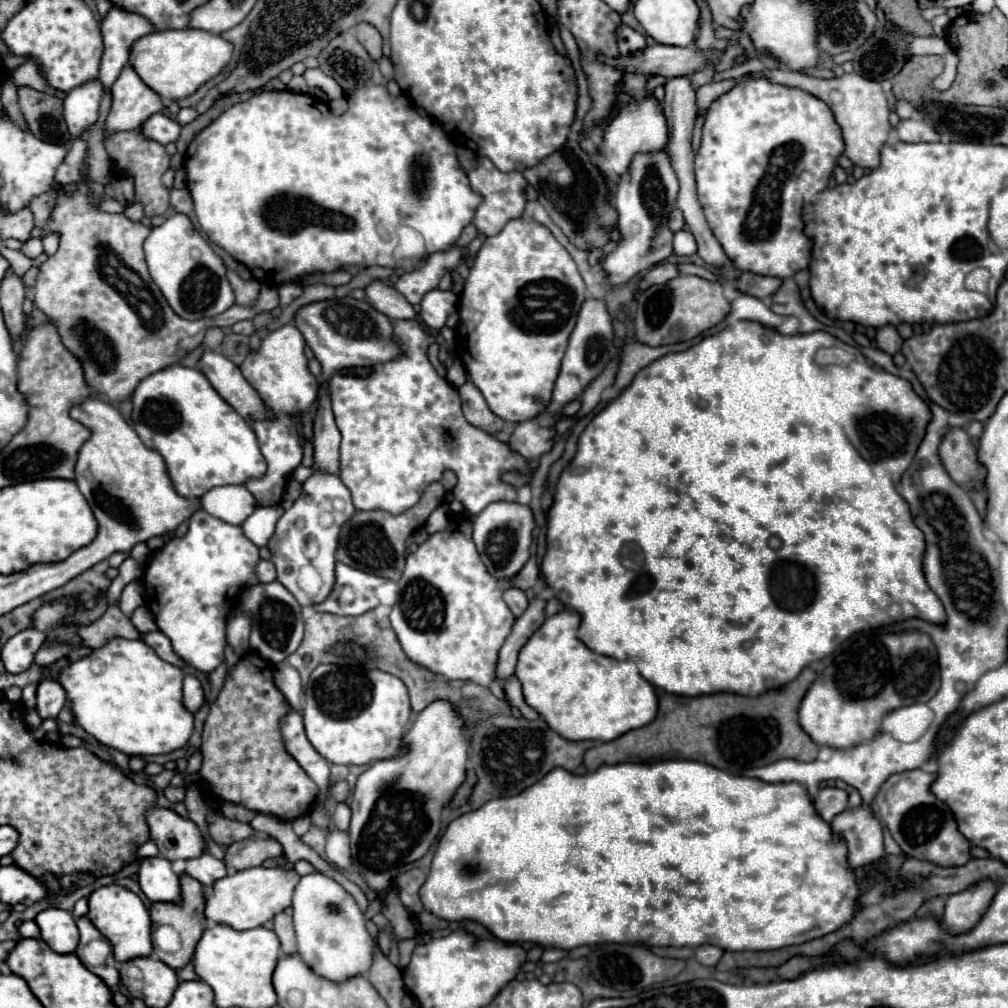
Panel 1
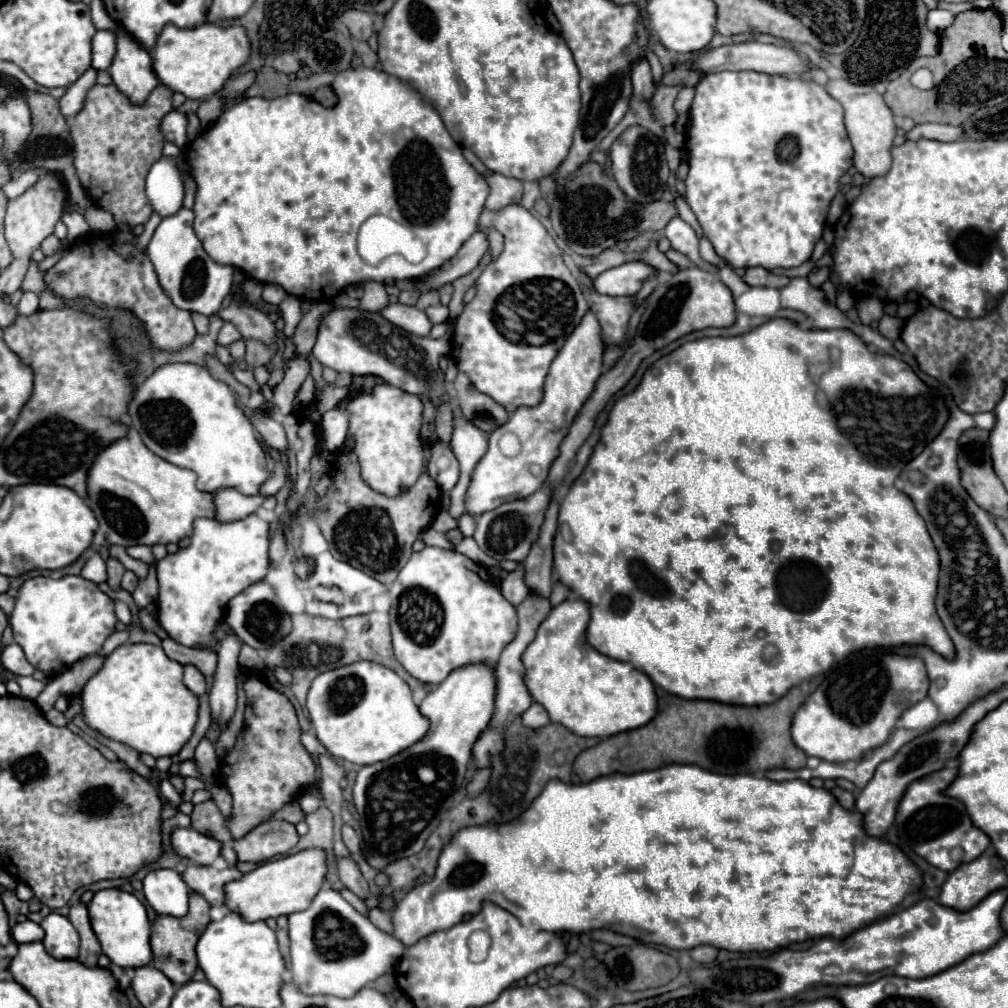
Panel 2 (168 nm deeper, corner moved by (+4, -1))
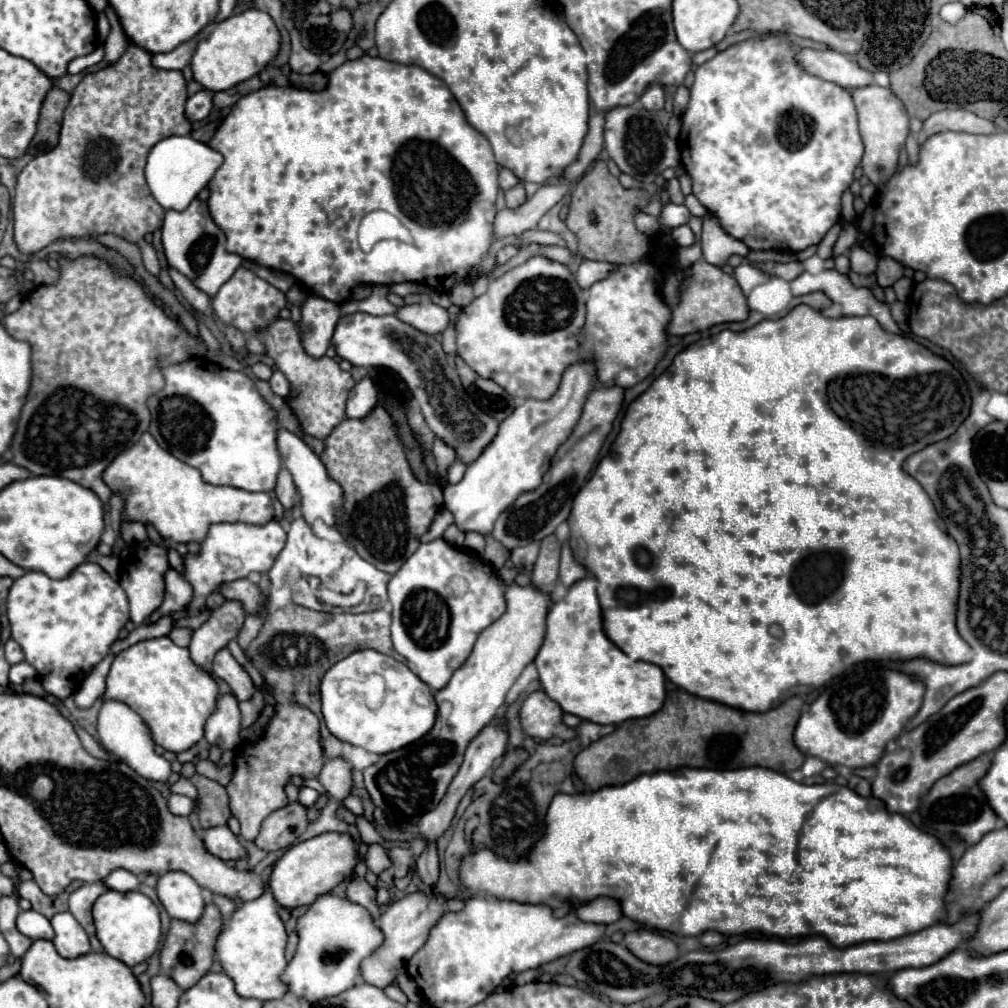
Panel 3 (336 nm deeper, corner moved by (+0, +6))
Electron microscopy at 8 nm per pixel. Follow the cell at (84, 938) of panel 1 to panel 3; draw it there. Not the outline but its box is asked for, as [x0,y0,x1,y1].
[70,882,108,934]

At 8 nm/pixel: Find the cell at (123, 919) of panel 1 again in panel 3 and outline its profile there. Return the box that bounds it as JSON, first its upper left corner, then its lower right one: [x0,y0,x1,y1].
[92,890,162,966]

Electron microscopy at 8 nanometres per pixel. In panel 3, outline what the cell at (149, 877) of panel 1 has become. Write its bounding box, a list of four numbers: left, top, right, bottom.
[156,872,206,924]

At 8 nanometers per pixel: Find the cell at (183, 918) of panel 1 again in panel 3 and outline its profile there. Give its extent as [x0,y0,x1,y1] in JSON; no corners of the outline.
[160,904,222,990]

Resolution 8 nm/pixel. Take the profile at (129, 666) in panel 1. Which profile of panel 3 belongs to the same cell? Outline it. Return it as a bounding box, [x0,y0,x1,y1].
[104,636,218,752]

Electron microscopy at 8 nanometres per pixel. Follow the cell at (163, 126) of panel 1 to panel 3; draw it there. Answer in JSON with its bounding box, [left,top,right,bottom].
[186,90,214,122]

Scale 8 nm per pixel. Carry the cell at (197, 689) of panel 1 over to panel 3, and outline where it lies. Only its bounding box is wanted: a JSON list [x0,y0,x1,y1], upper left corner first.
[188,600,246,670]

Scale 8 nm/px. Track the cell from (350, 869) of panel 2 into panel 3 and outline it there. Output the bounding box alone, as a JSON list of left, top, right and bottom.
[346,878,382,920]

